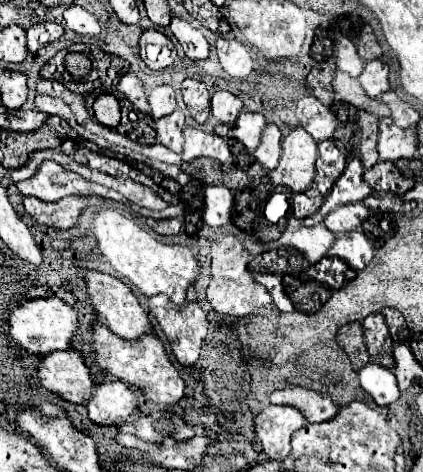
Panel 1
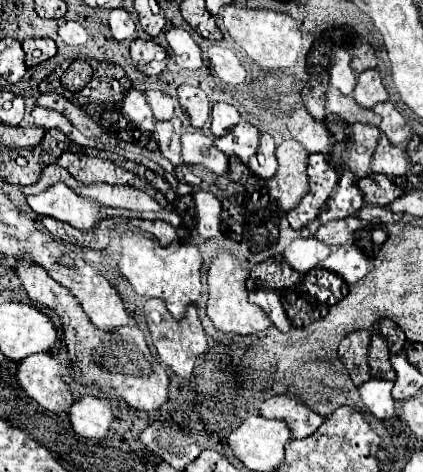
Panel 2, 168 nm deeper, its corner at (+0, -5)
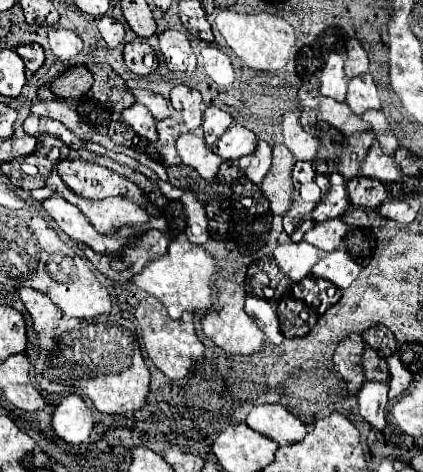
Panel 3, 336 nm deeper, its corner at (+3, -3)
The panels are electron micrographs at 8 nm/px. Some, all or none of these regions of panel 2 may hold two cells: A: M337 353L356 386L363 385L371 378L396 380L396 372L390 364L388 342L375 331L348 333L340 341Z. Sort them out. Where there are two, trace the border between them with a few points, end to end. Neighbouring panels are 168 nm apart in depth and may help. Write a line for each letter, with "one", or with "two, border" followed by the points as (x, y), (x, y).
A: two, border (373, 331), (367, 353), (367, 363), (371, 377)

